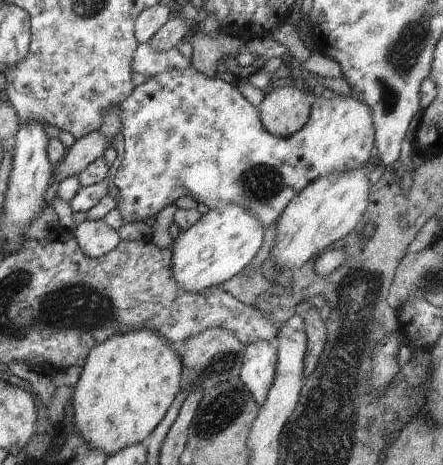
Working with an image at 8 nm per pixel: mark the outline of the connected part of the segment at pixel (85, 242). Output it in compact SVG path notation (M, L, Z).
M86 220L73 233L81 251L89 258L101 258L113 252L121 243L118 231L102 220Z

